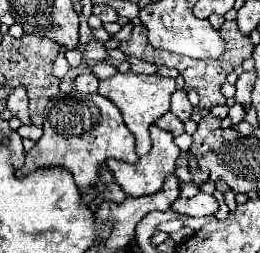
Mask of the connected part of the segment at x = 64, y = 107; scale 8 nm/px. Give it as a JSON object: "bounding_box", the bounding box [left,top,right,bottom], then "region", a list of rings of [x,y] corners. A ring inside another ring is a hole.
{"bounding_box":[16,90,140,188],"region":[[[76,90],[52,98],[48,102],[48,110],[44,110],[44,134],[36,142],[36,146],[26,154],[24,166],[16,172],[18,178],[32,174],[38,168],[52,168],[60,166],[66,168],[78,188],[96,186],[100,176],[100,166],[108,160],[122,160],[122,162],[138,162],[140,156],[136,154],[134,136],[126,128],[120,110],[100,94],[80,94]]]}

